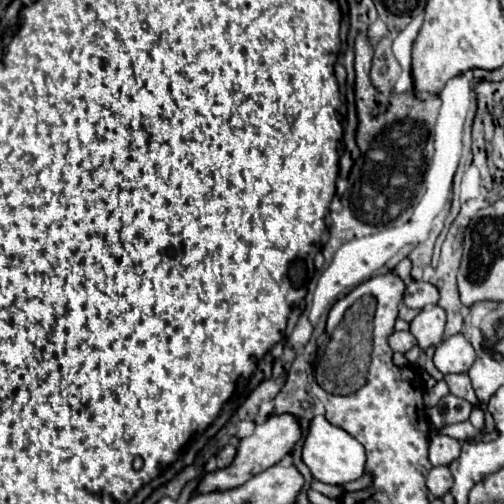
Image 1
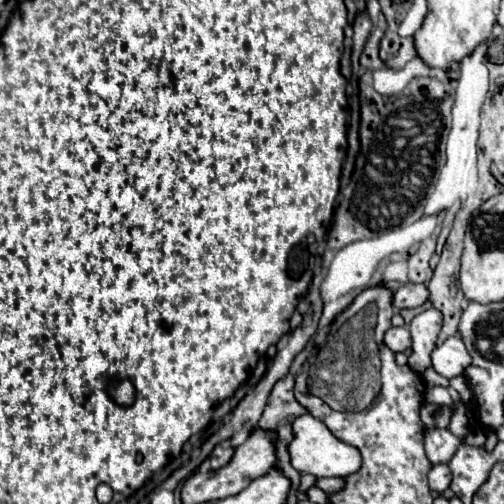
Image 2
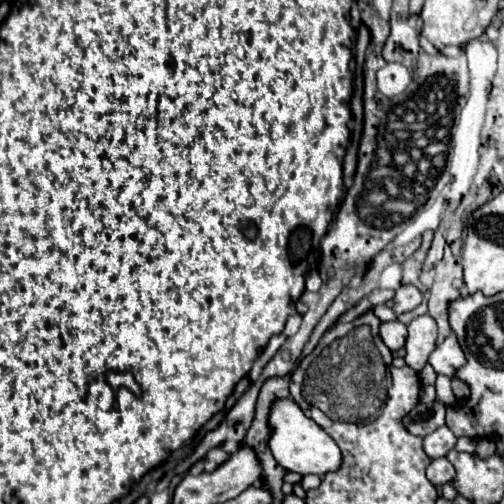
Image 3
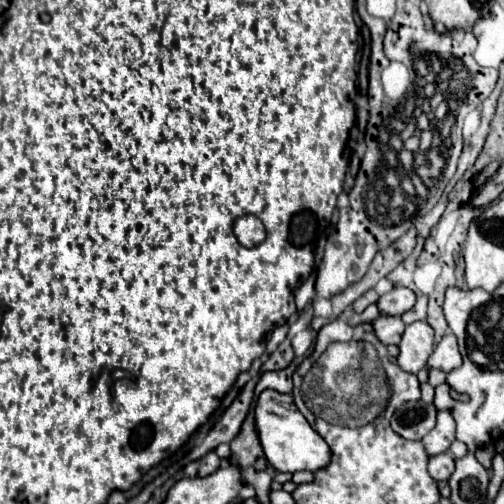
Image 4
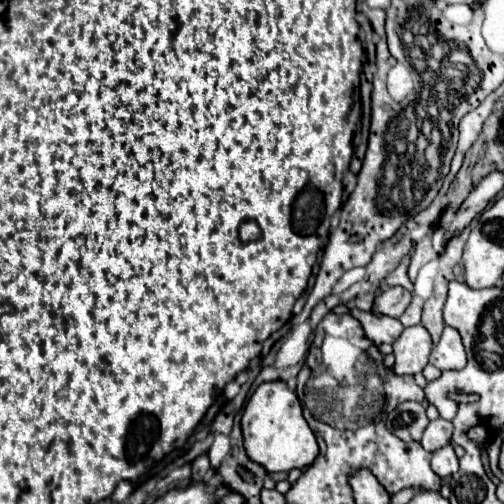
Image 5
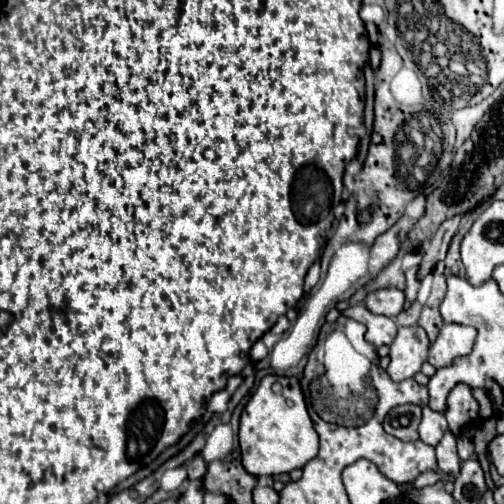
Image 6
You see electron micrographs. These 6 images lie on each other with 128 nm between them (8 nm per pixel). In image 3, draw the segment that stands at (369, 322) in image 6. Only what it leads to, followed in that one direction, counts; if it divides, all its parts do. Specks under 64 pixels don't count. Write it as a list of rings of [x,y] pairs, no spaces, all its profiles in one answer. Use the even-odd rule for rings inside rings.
[[[400,320],[382,322],[380,324],[380,336],[390,350],[398,350],[406,344],[406,326]]]

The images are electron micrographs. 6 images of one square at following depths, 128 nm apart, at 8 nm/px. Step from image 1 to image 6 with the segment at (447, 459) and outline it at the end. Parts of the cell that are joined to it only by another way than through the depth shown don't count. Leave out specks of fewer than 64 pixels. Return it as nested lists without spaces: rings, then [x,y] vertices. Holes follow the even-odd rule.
[[[428,406],[422,408],[422,422],[420,422],[420,440],[430,444],[430,446],[436,446],[442,438],[442,434],[446,432],[448,424],[446,424],[446,418],[442,412],[436,412]]]

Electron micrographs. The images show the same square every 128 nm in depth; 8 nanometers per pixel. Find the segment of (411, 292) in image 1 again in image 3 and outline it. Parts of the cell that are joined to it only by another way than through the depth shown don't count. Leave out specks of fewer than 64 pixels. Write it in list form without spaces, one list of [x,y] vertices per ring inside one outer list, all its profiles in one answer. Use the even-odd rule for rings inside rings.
[[[402,284],[402,286],[396,290],[394,298],[386,302],[386,306],[392,308],[396,314],[404,314],[404,312],[408,312],[408,310],[414,310],[420,302],[422,302],[422,294],[418,292],[418,288],[416,288],[416,286],[406,286],[406,284]]]

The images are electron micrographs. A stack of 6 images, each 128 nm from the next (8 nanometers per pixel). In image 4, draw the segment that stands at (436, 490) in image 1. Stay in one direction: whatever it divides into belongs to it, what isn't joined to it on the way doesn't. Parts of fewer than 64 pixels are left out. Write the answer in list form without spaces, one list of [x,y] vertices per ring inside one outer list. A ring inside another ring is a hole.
[[[448,452],[432,456],[428,464],[428,472],[434,480],[448,480],[450,474],[454,472],[454,458]]]

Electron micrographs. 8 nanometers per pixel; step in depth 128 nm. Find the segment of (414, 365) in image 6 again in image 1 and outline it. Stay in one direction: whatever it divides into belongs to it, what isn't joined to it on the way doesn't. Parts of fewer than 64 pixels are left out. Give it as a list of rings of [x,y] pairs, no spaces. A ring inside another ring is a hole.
[[[430,304],[422,308],[422,312],[410,322],[410,332],[418,340],[418,348],[426,352],[430,346],[438,346],[442,342],[446,314],[440,306]]]

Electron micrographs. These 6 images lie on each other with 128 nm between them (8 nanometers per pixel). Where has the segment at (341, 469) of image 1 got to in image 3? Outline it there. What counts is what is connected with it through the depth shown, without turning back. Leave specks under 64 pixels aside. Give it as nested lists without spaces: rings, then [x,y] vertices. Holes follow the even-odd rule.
[[[280,398],[272,402],[270,414],[268,414],[268,428],[270,428],[270,440],[268,446],[276,458],[276,462],[290,470],[290,472],[298,472],[298,474],[318,474],[324,476],[332,470],[338,470],[342,456],[340,456],[340,448],[336,446],[336,442],[314,422],[310,420],[300,406],[292,400],[292,398]]]

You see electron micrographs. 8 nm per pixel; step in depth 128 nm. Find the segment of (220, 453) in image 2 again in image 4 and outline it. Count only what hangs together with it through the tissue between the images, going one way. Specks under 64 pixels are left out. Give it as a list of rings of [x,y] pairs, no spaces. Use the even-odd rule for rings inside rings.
[[[208,452],[204,458],[200,458],[200,468],[198,468],[198,476],[208,476],[212,472],[216,472],[220,468],[222,460],[216,456],[216,452]]]

